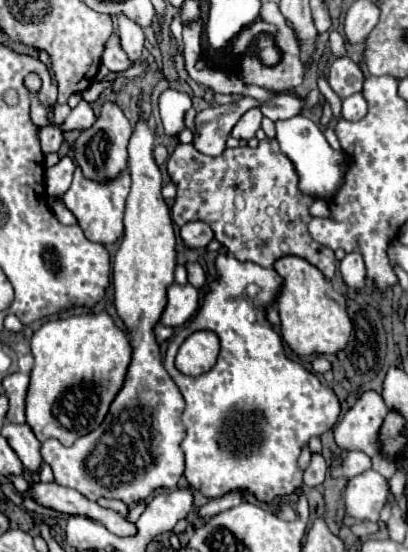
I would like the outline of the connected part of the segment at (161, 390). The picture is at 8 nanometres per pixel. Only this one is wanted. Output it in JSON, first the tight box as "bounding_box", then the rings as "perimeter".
{"bounding_box":[42,119,184,505],"perimeter":[[[140,119],[140,123],[134,127],[130,145],[128,145],[128,171],[132,175],[132,189],[126,201],[126,213],[124,213],[124,237],[120,243],[120,249],[116,253],[114,271],[112,271],[112,283],[114,283],[114,305],[118,311],[118,317],[124,321],[130,345],[132,345],[132,361],[128,365],[128,373],[124,379],[124,385],[120,393],[114,397],[110,411],[106,419],[100,423],[98,429],[92,433],[80,437],[74,441],[74,445],[66,447],[56,439],[48,439],[42,443],[42,459],[48,463],[54,471],[54,481],[58,485],[72,487],[80,491],[90,501],[98,501],[100,497],[106,499],[120,499],[126,505],[144,503],[152,491],[156,489],[174,489],[178,485],[178,479],[184,473],[184,453],[180,451],[180,443],[184,439],[184,427],[180,423],[180,415],[184,409],[184,397],[180,397],[180,389],[176,389],[176,383],[168,377],[162,357],[160,357],[160,345],[154,335],[154,325],[158,323],[164,307],[166,307],[166,289],[174,283],[174,267],[176,267],[176,237],[172,229],[170,211],[160,195],[162,187],[162,175],[160,169],[154,163],[152,149],[156,143],[156,133],[150,131],[148,123]]]}

